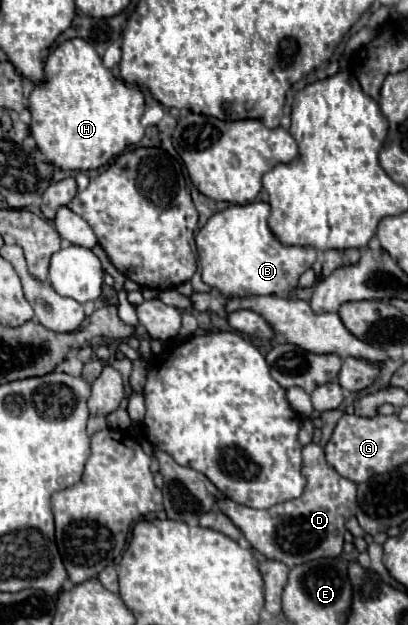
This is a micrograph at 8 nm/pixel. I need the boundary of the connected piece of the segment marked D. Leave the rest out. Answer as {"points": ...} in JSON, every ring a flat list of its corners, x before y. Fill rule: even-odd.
{"points":[[319,444,303,446,303,468,305,468,305,498,297,498,297,504,289,502,289,520,287,520,287,504,277,504,265,510,255,510,243,504,233,502,231,498,221,498,217,508,243,532,243,538,251,548,261,552,263,556,283,562,293,568,303,562,311,562,317,558,335,558,343,552,343,534,345,522,355,516,357,510,357,486,339,476,325,460,325,452]]}

